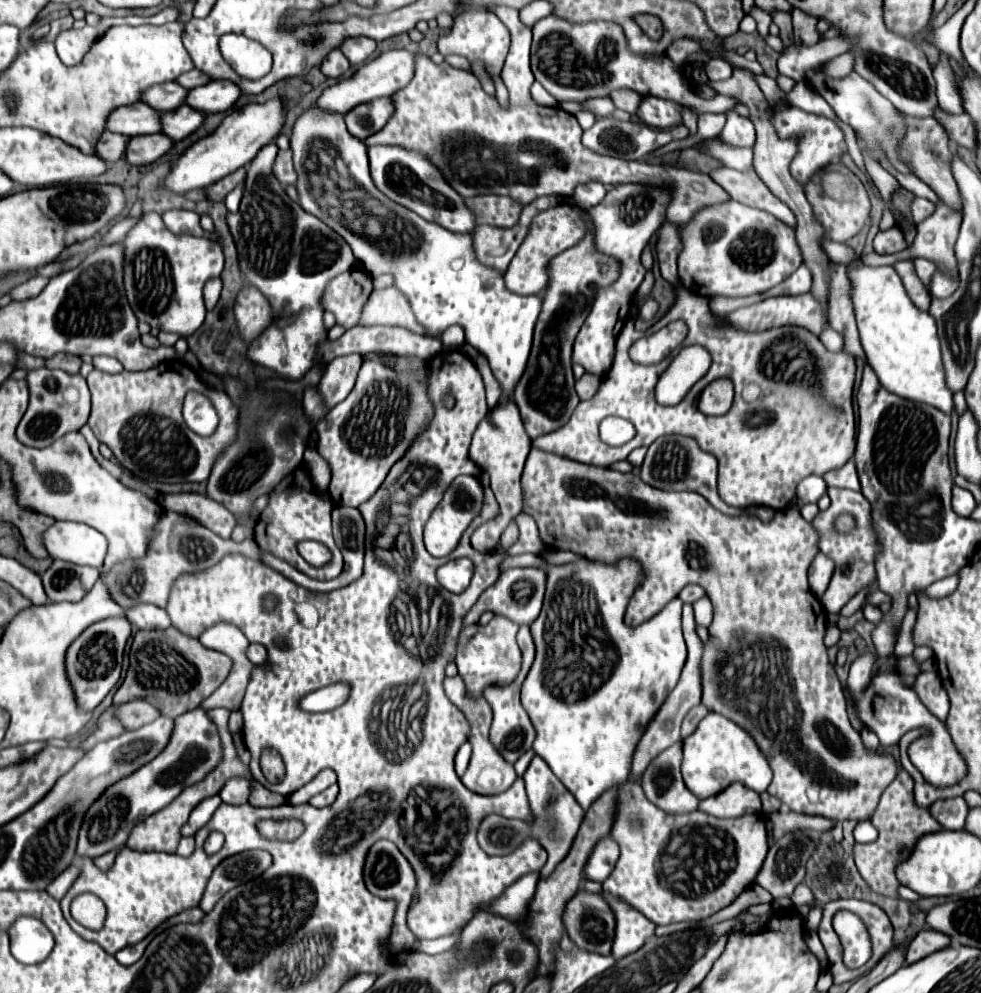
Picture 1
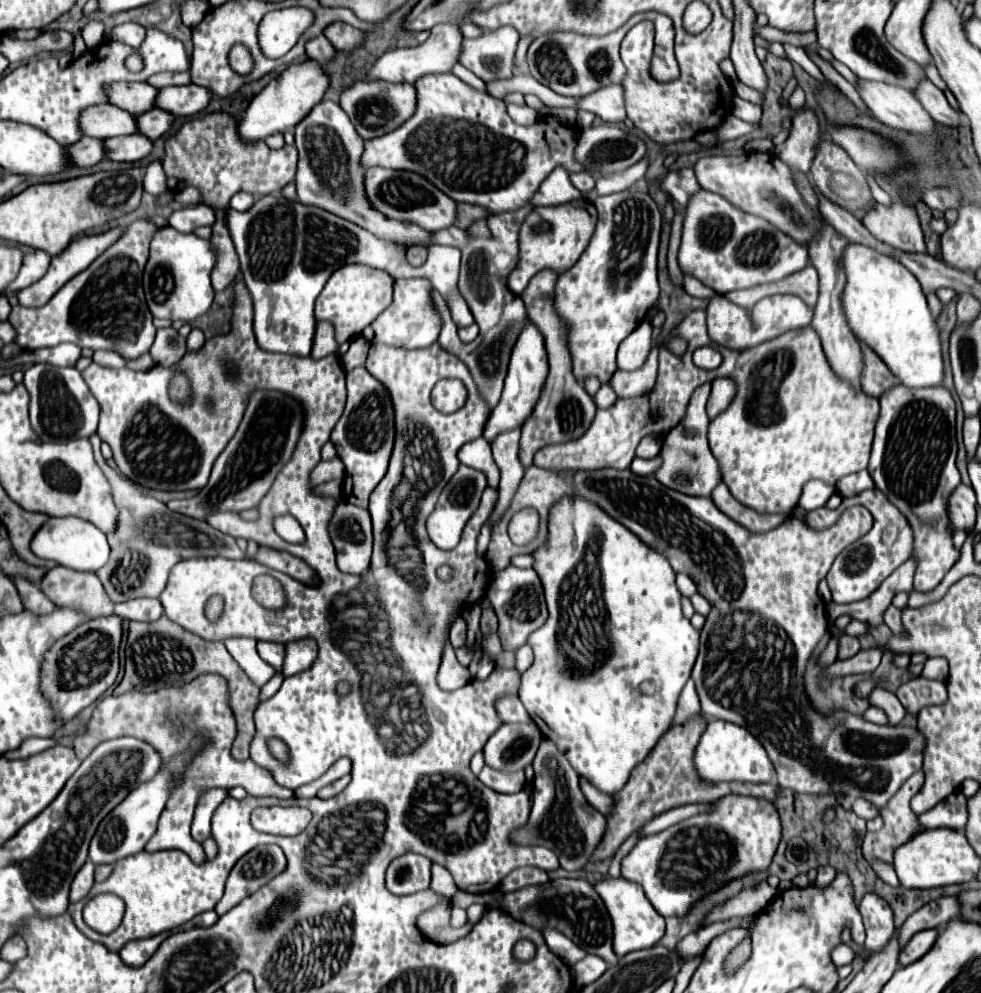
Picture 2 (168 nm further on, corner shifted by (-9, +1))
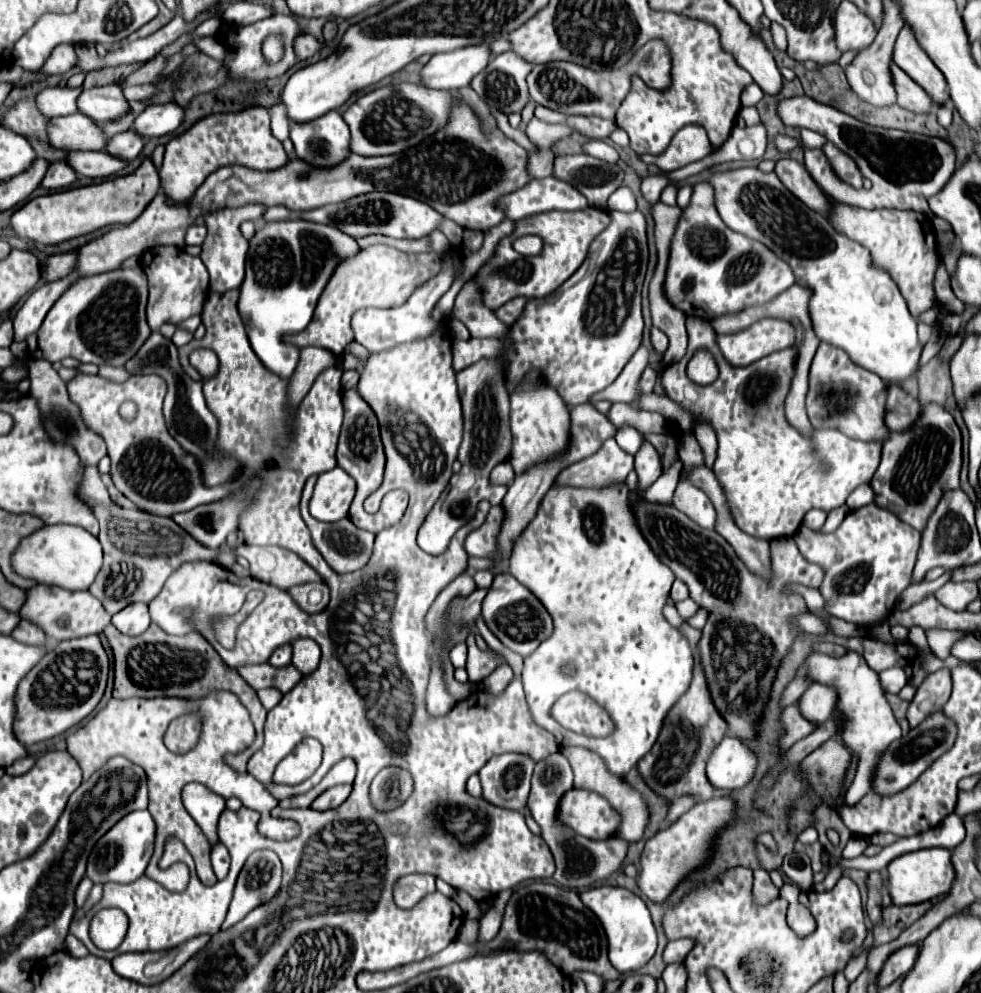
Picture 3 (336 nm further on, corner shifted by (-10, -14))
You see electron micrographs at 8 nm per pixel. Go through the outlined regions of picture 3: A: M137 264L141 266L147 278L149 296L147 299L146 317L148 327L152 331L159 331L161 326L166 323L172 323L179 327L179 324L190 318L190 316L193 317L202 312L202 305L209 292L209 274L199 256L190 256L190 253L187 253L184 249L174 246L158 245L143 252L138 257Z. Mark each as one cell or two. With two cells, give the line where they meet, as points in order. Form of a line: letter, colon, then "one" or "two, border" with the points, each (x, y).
A: one

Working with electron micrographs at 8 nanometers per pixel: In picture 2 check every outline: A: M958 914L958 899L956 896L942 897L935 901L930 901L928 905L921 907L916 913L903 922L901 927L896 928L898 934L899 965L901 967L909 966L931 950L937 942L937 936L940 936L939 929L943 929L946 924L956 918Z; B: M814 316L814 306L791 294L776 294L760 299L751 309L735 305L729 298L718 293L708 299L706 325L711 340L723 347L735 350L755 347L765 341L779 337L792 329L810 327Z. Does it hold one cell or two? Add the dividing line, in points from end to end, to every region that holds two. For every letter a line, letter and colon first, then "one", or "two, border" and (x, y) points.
A: two, border (938, 929), (932, 927), (917, 932), (902, 951)
B: one

